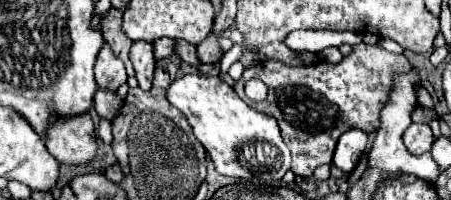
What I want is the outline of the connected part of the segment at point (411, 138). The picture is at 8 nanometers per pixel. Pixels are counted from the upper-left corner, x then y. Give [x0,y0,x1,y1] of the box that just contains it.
[404,123,434,155]

